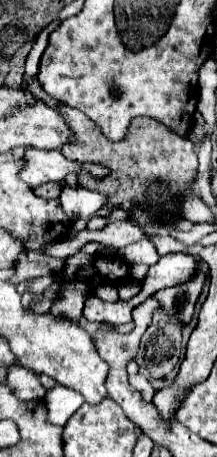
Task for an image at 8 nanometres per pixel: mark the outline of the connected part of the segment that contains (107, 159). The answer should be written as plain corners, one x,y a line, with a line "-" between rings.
64,105
58,109
58,113
68,121
68,125
72,125
72,129
76,129
76,135
80,137
76,145
64,145
62,153
76,161
96,161
112,169
112,173
104,181
100,181
100,185
92,185
88,177
80,177
80,183
86,189
108,195
108,203
120,203
122,209
128,209
132,213
132,217
136,215
136,223
142,227
146,237
162,233
162,225
148,225
146,219
150,215
156,217
156,213
176,209
176,197
180,195
180,191
192,187
198,167
192,141
188,141
186,137
176,137
176,133
172,133
164,123
156,119
136,119
132,121
132,129
126,139
110,141
102,135
100,127
94,121
86,119
86,115
78,115
76,109

